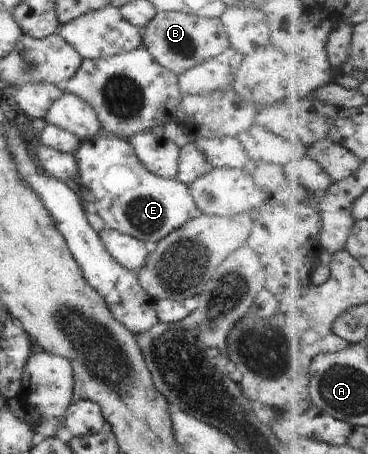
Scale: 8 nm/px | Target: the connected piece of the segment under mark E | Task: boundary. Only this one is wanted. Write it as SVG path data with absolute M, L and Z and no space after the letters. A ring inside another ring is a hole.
M100 132L93 139L82 142L74 155L78 165L77 181L88 190L93 201L90 210L96 213L107 228L113 228L122 234L140 239L142 242L157 243L172 231L179 229L187 221L199 217L202 211L195 205L189 188L173 178L162 178L151 173L135 157L135 152L129 142L117 136Z

